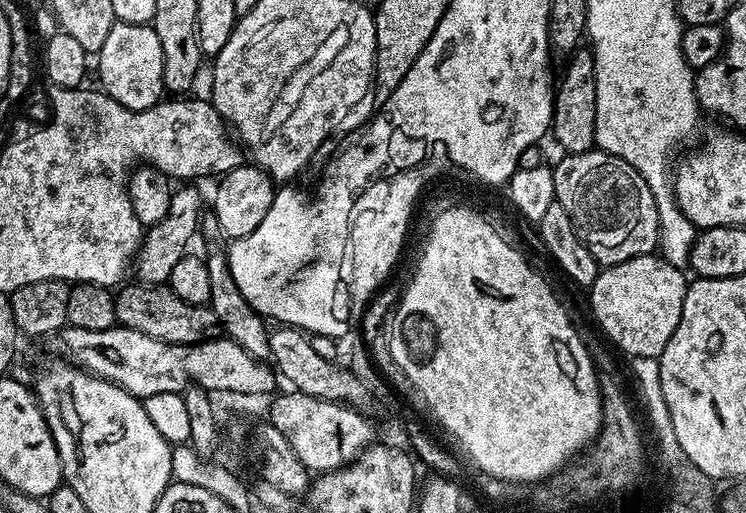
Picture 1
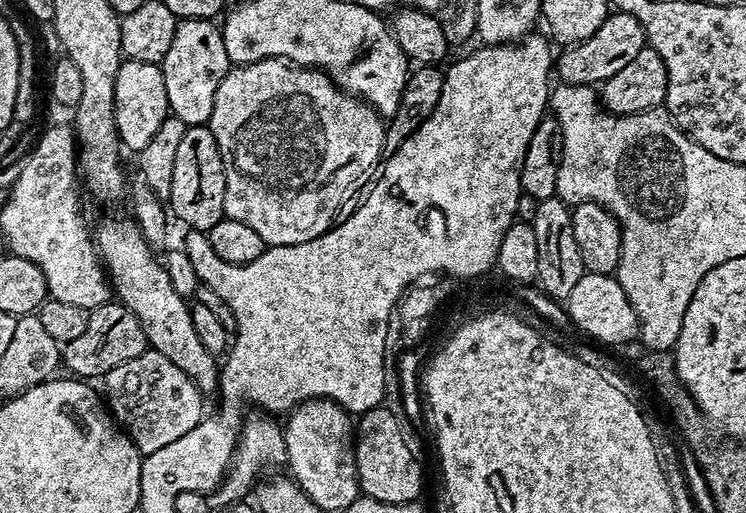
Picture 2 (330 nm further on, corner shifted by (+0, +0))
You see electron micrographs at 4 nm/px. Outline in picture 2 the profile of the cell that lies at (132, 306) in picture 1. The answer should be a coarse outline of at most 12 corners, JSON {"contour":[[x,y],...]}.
{"contour":[[119,302],[89,311],[86,330],[63,345],[76,378],[103,378],[149,351]]}

